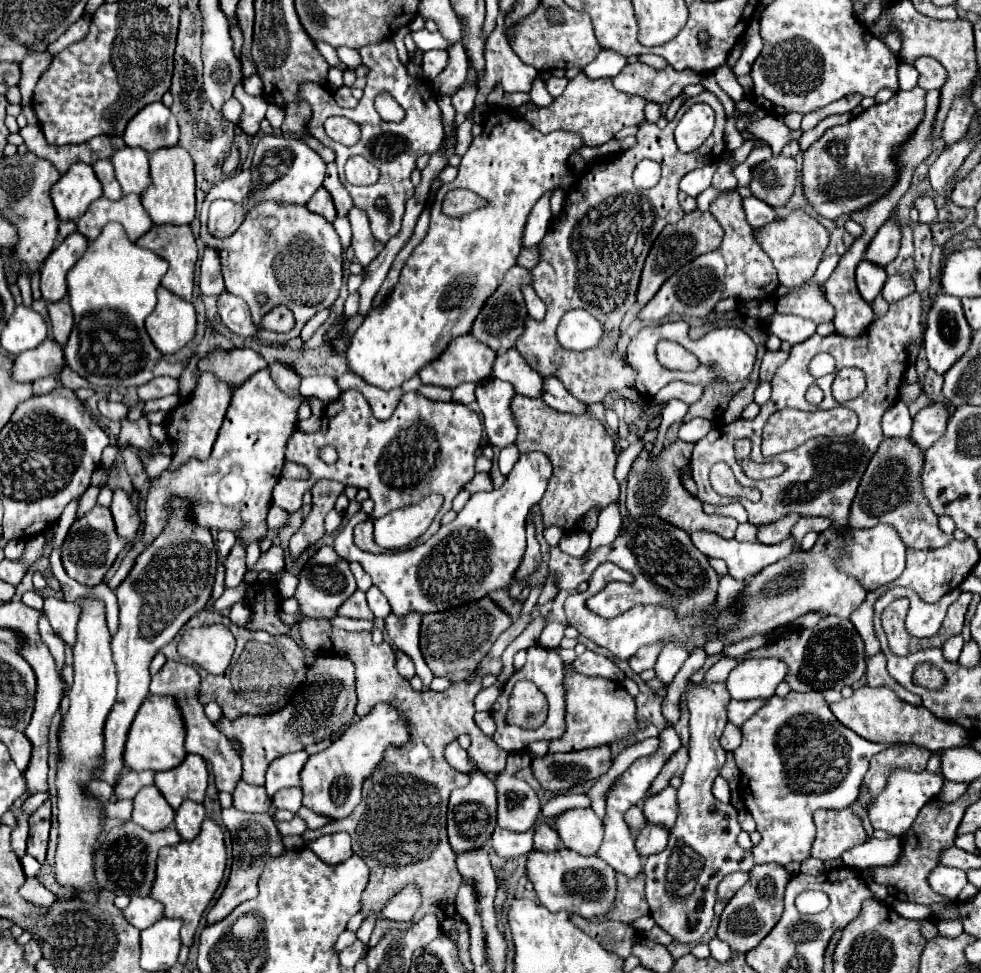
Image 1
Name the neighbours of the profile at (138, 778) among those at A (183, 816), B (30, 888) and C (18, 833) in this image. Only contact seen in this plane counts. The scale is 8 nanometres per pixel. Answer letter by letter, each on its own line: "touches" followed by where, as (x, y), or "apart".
A: apart
B: apart
C: apart

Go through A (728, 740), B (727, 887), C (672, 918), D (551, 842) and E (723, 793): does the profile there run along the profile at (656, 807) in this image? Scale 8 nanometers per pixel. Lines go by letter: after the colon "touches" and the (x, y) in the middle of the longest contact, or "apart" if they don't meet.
A: apart
B: apart
C: touches (678, 810)
D: apart
E: apart

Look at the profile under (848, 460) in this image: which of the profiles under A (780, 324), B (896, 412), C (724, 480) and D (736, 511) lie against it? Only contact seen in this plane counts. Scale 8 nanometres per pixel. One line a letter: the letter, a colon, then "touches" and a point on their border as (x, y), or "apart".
A: touches (804, 339)
B: touches (883, 416)
C: touches (736, 480)
D: touches (730, 503)

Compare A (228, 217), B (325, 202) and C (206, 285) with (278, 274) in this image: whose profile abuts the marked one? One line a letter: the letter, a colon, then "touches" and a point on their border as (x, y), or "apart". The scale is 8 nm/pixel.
A: touches (208, 215)
B: touches (318, 214)
C: touches (220, 265)

